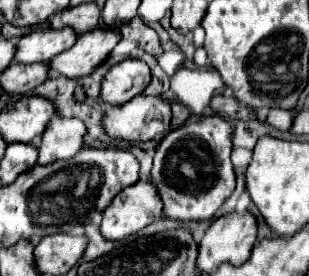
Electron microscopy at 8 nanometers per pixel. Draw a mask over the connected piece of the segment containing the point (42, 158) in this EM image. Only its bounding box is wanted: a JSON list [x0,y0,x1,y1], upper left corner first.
[37,116,87,164]

